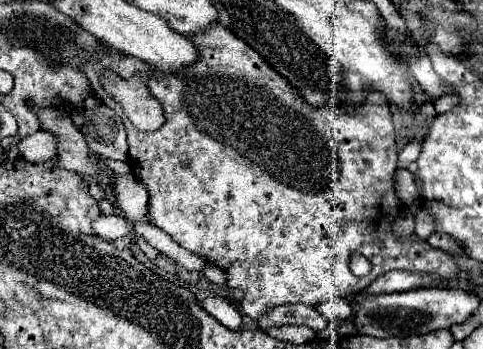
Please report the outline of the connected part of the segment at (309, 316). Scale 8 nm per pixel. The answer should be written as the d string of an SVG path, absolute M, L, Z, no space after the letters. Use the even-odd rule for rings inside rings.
M277 305L271 307L265 315L259 317L259 327L275 327L275 325L305 325L313 331L319 331L321 327L321 315L315 311L315 307L309 305Z

